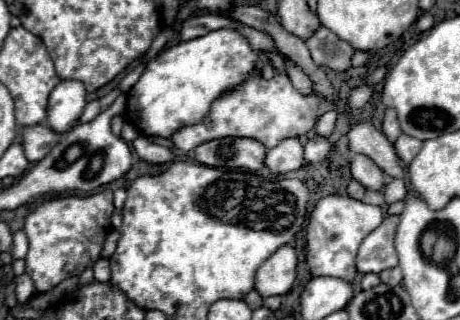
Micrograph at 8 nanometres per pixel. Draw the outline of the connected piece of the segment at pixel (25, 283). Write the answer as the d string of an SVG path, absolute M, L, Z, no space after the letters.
M24 273L20 277L16 277L16 297L18 297L18 303L28 303L28 299L36 293L34 285L32 285L32 279Z

